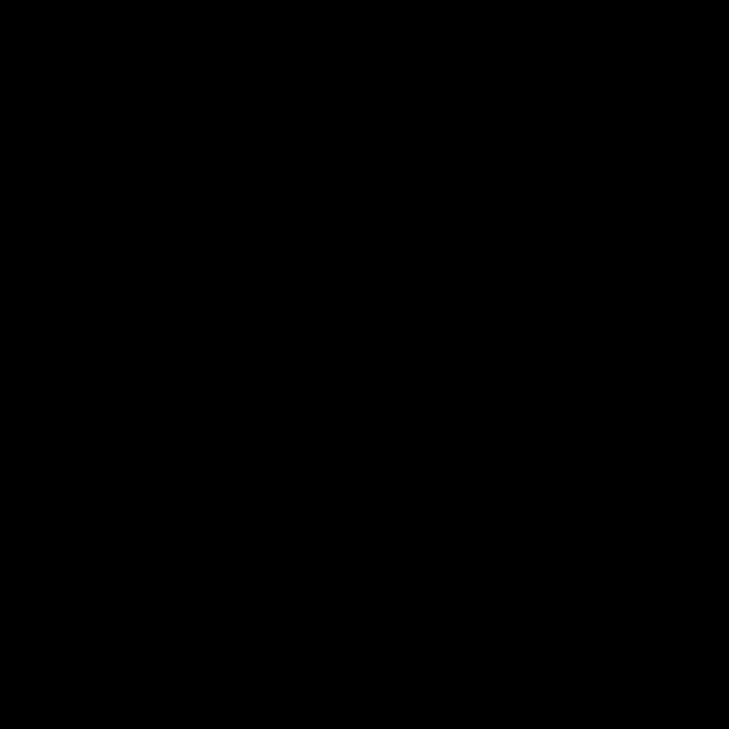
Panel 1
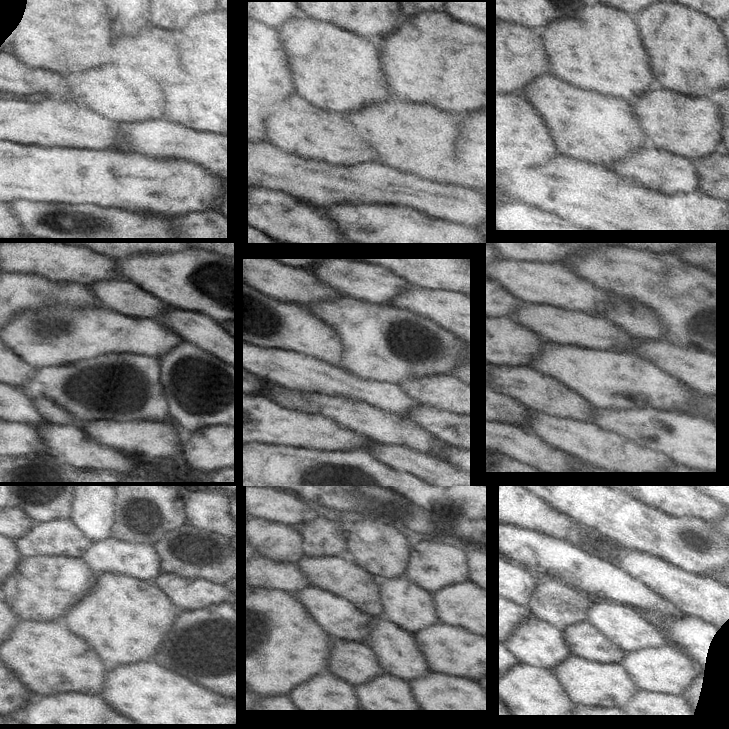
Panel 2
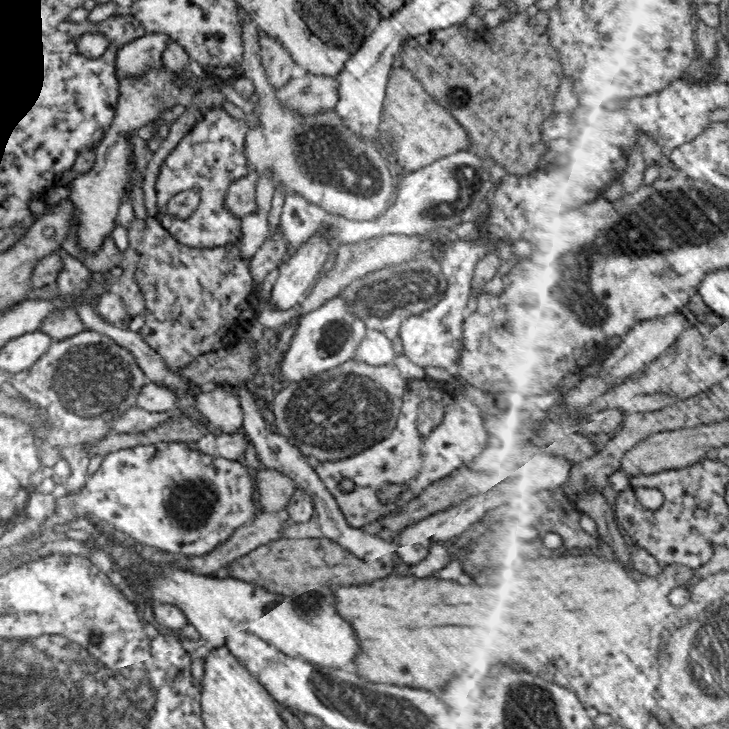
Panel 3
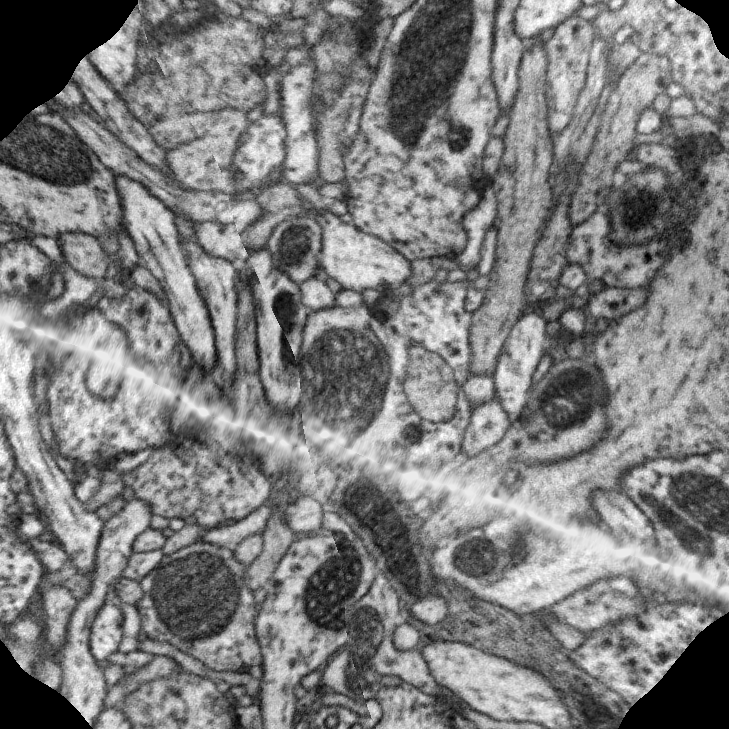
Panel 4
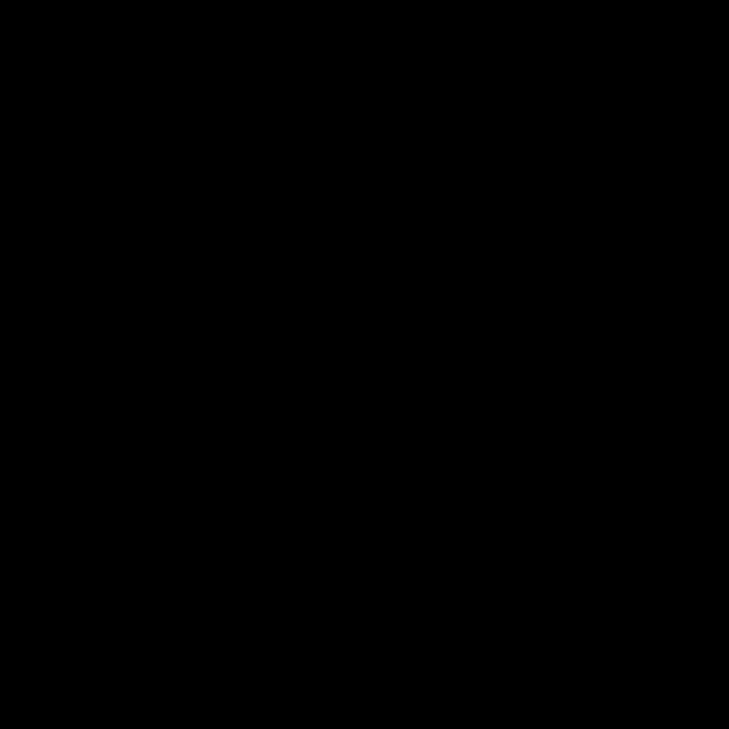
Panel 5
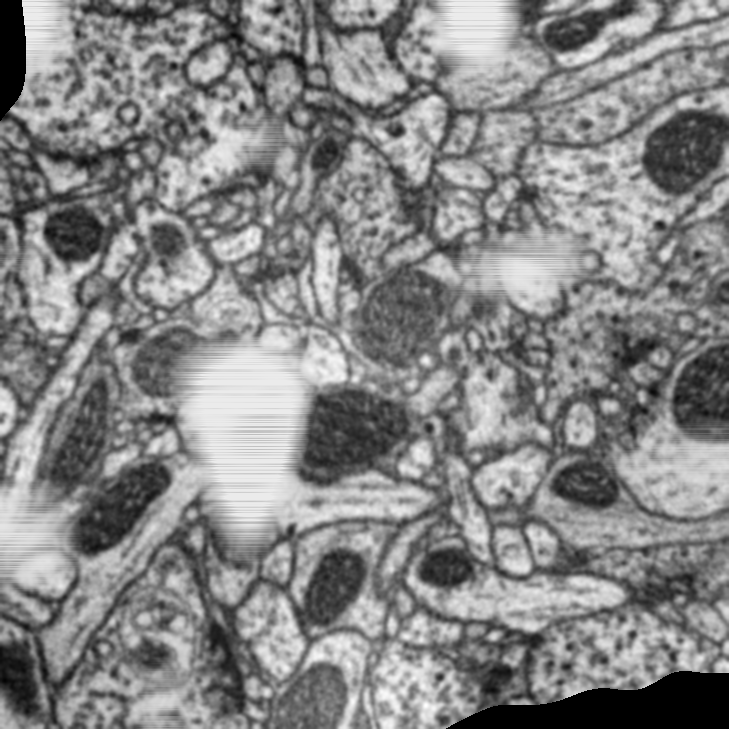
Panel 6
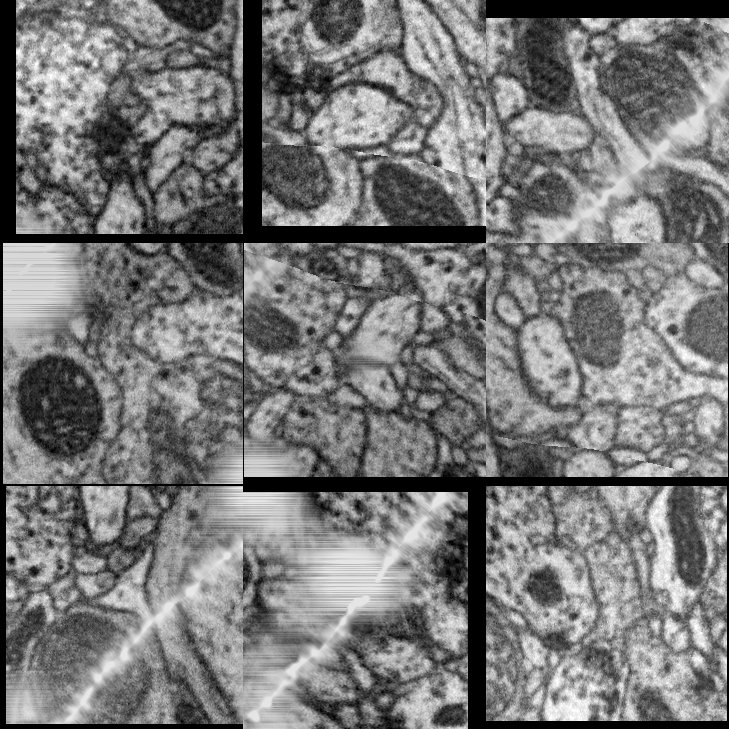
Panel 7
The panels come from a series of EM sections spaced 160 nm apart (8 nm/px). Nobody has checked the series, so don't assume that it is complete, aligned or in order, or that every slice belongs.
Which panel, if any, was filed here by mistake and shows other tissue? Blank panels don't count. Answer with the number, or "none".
2

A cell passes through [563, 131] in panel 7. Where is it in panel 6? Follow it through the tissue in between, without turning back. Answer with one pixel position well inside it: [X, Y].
[463, 507]

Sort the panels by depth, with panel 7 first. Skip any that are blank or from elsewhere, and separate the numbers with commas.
7, 6, 4, 3

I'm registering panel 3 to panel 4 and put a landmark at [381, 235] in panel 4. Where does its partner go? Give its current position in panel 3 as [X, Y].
[479, 337]

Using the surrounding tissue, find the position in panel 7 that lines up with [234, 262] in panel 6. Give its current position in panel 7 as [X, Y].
[694, 380]

